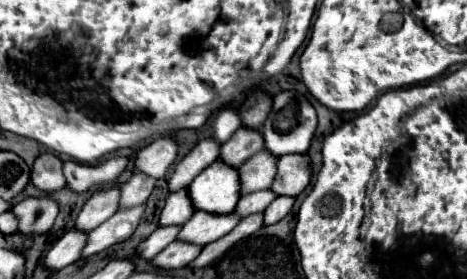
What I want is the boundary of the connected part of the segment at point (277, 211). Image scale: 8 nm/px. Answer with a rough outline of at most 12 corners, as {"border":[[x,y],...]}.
{"border":[[277,197],[265,209],[265,225],[281,221],[293,207],[293,197]]}

